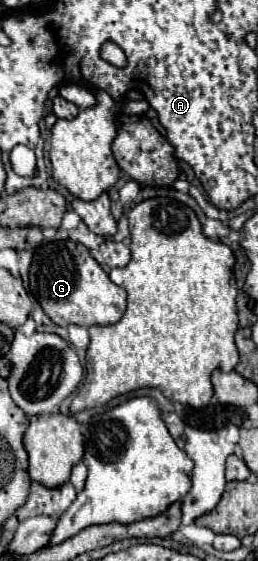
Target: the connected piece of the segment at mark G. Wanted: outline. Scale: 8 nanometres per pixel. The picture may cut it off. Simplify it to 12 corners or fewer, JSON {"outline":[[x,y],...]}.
{"outline":[[41,245],[29,283],[49,319],[87,349],[85,327],[127,307],[89,249]]}

